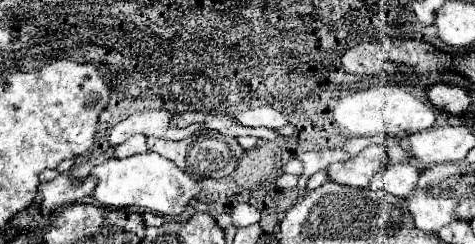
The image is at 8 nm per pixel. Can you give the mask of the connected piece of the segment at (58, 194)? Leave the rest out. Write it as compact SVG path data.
M60 173L54 181L38 185L38 199L34 205L42 213L50 213L62 205L68 205L68 203L72 205L72 203L82 201L84 197L88 197L92 193L94 185L96 185L96 181L92 177L88 177L82 185L74 185L66 173Z

